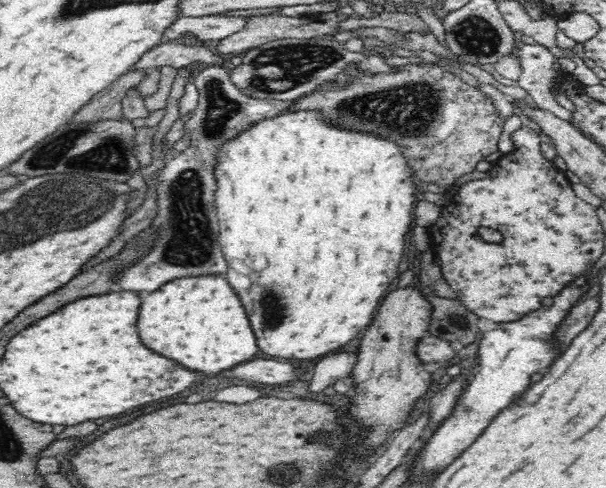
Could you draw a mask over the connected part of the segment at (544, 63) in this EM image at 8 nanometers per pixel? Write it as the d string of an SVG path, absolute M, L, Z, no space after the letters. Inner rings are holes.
M520 41L518 54L523 68L518 86L528 93L528 98L540 108L553 112L558 118L568 121L570 111L554 100L551 90L555 87L558 72L554 69L556 57L549 48L541 44L524 44Z

